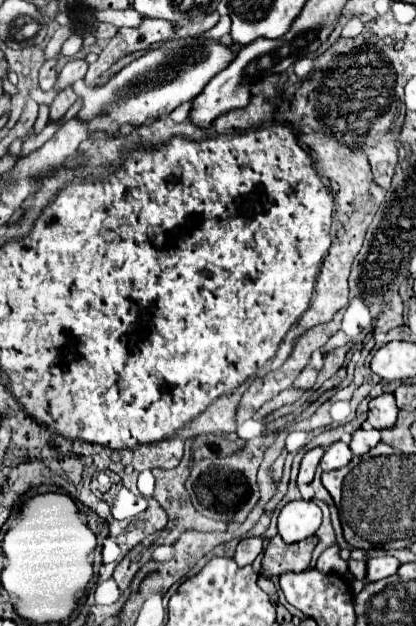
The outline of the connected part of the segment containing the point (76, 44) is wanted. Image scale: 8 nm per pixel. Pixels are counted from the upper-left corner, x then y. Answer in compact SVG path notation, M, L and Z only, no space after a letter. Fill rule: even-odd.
M72 34L72 36L64 42L64 46L62 46L60 54L78 54L78 52L80 52L80 48L82 48L82 38L80 38L80 36L76 36L76 34Z

